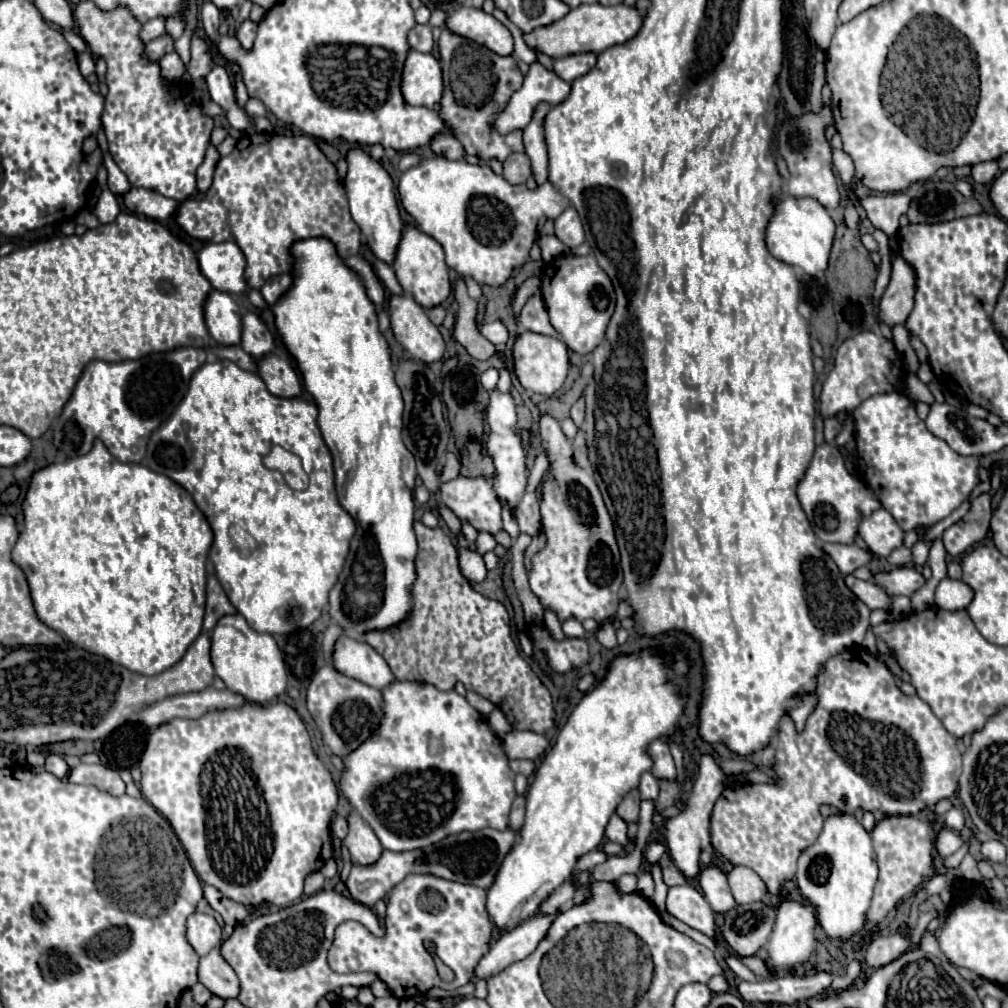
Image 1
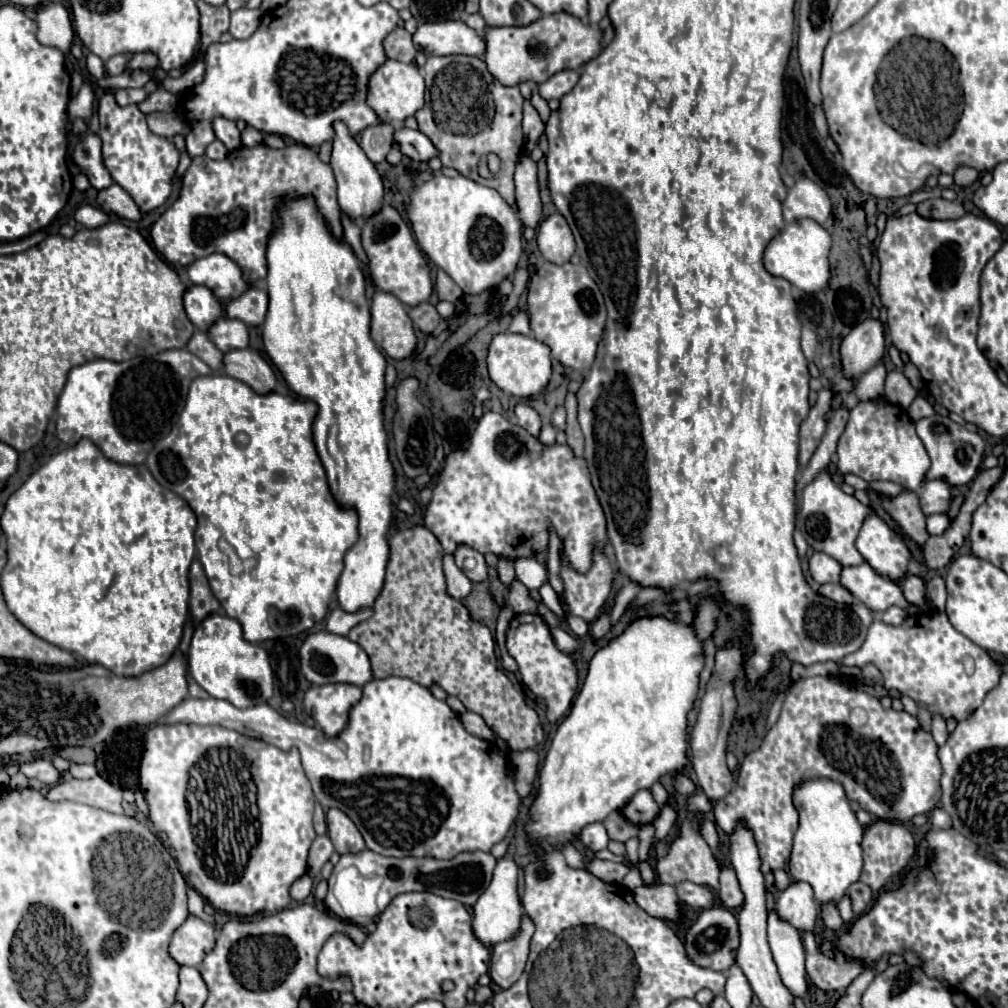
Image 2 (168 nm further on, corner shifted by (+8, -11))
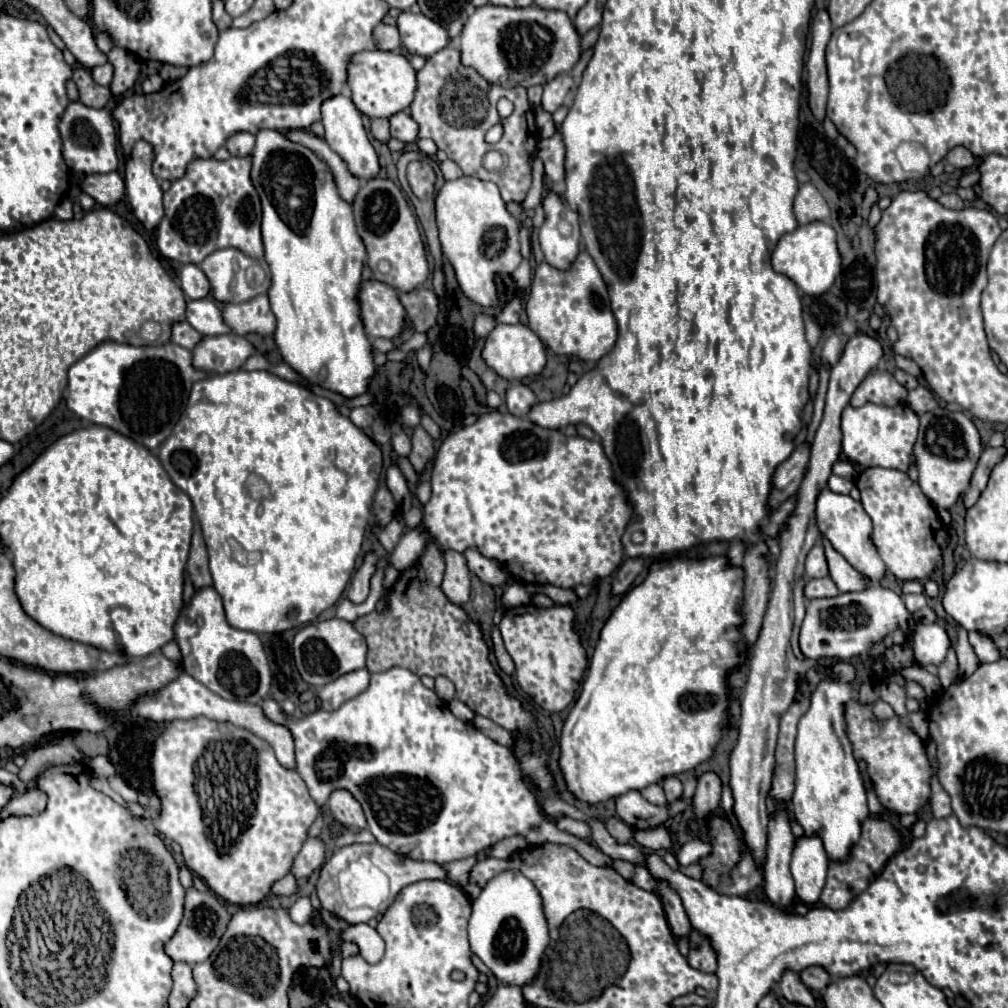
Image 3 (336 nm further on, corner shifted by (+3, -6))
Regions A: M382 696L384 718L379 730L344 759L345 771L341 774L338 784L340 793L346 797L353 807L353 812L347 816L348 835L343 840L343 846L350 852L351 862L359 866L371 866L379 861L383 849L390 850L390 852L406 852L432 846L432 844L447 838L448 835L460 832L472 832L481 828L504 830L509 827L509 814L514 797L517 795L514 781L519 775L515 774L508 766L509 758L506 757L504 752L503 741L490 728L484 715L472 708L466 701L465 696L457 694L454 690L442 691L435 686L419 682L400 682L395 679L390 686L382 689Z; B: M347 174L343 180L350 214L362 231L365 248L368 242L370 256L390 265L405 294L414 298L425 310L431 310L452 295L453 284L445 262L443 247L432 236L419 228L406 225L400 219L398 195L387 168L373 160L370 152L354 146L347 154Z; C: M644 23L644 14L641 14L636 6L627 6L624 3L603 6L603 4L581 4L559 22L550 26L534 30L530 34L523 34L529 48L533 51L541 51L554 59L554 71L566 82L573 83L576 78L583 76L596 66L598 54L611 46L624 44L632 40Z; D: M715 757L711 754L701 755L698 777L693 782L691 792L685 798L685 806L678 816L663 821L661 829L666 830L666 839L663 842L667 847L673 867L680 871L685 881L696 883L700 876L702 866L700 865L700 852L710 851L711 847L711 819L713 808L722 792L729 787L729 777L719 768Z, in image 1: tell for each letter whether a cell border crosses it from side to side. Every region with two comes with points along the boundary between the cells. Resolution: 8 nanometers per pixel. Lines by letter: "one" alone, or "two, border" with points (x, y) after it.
A: two, border (353, 812), (356, 812), (375, 833), (382, 849)
B: two, border (405, 224), (397, 245), (391, 266)
C: two, border (596, 55), (592, 50), (581, 50), (577, 53), (561, 54), (554, 59)
D: one

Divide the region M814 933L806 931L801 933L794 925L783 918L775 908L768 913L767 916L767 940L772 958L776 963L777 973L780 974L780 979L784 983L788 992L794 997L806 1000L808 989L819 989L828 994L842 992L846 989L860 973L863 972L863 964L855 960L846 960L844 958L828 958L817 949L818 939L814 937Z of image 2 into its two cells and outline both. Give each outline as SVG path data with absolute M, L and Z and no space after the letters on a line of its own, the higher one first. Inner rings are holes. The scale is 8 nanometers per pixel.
M775 908L767 916L767 940L777 973L788 992L806 1000L810 982L806 974L801 933Z
M806 931L801 936L805 949L805 966L807 978L812 989L819 989L828 994L842 992L860 973L863 964L844 958L828 958L817 949L818 939L814 933Z

